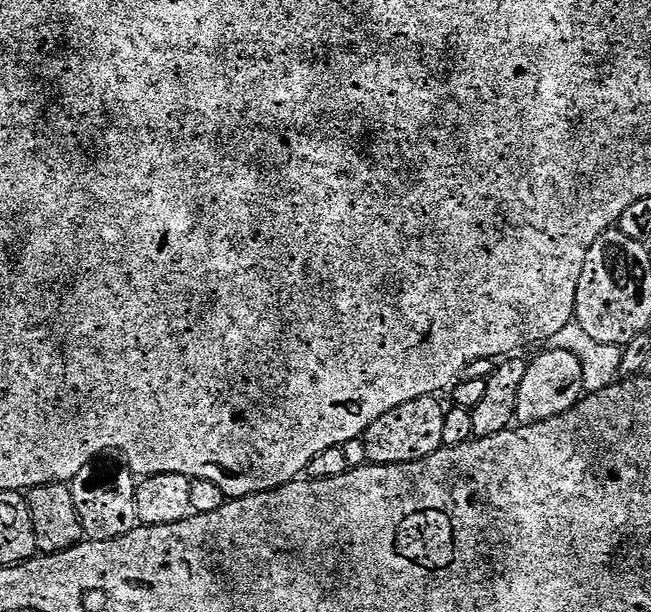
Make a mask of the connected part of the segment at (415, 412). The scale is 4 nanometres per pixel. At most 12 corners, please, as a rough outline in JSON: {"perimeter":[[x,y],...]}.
{"perimeter":[[414,398],[363,434],[369,464],[409,464],[444,443],[446,404]]}

